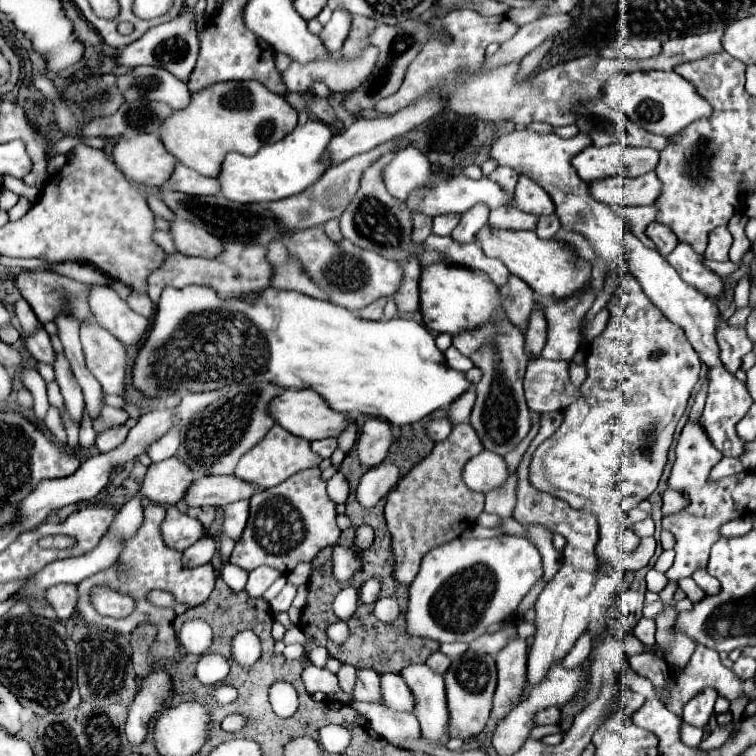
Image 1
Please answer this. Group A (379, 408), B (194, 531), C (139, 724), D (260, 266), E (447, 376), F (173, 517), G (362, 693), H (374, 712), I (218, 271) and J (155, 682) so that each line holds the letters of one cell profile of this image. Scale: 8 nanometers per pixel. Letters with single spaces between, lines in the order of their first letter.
A E
B F
C J
D I
G
H

